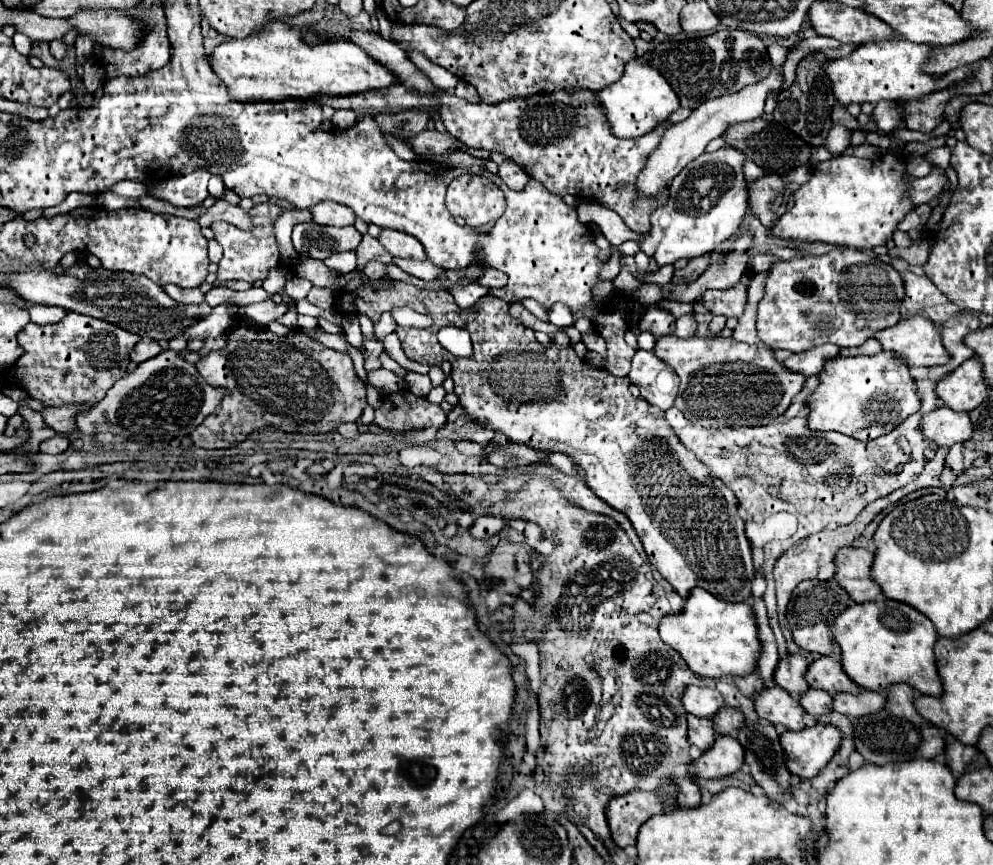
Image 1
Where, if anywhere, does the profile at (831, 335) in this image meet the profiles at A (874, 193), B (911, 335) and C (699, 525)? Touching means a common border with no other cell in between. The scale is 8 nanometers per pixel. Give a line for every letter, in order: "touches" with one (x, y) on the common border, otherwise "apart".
A: touches (857, 248)
B: touches (887, 327)
C: apart

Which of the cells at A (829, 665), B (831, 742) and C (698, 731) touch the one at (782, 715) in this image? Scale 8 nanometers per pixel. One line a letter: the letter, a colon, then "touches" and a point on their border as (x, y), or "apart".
A: apart
B: touches (796, 730)
C: apart

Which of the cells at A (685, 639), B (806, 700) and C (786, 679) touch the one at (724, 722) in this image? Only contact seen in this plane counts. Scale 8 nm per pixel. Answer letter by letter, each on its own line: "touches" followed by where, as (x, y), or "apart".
A: apart
B: apart
C: apart

